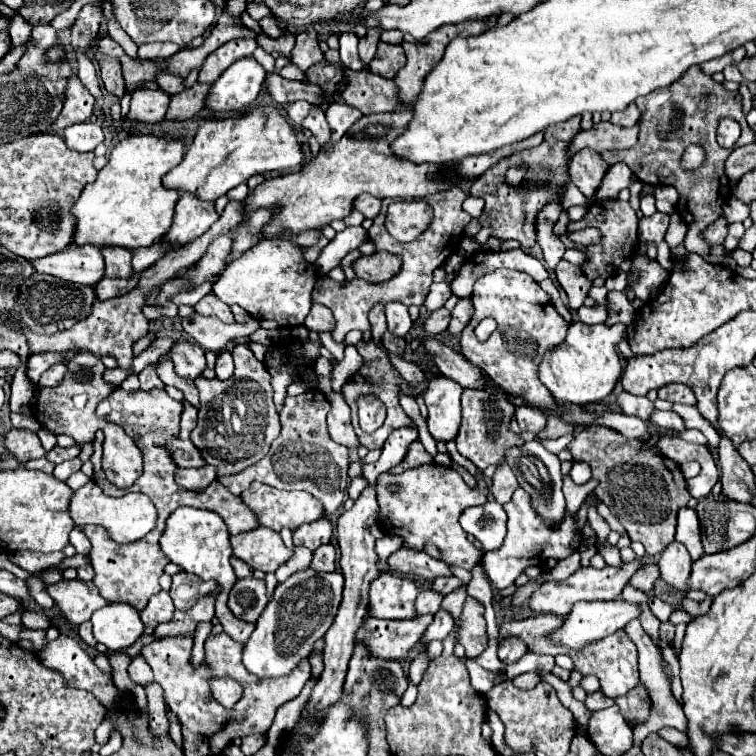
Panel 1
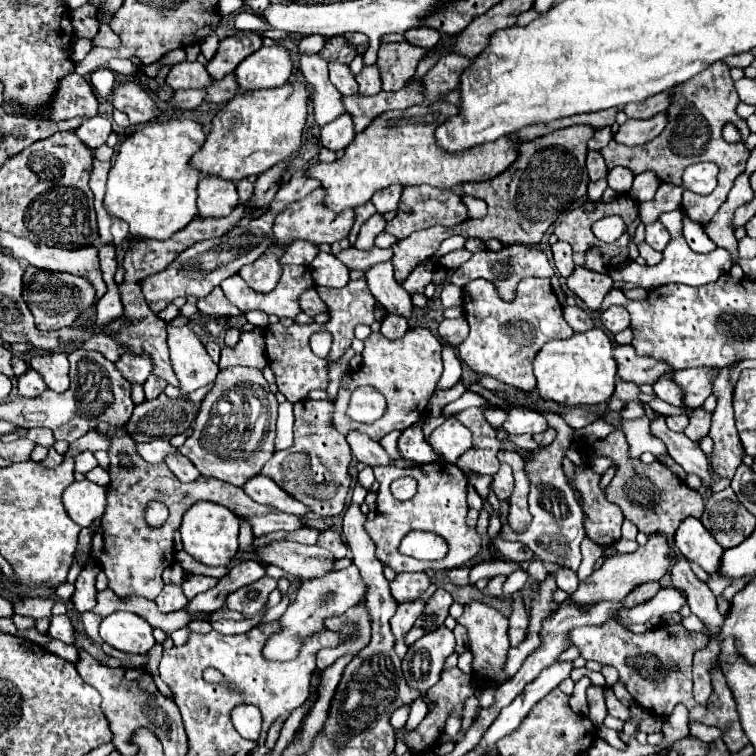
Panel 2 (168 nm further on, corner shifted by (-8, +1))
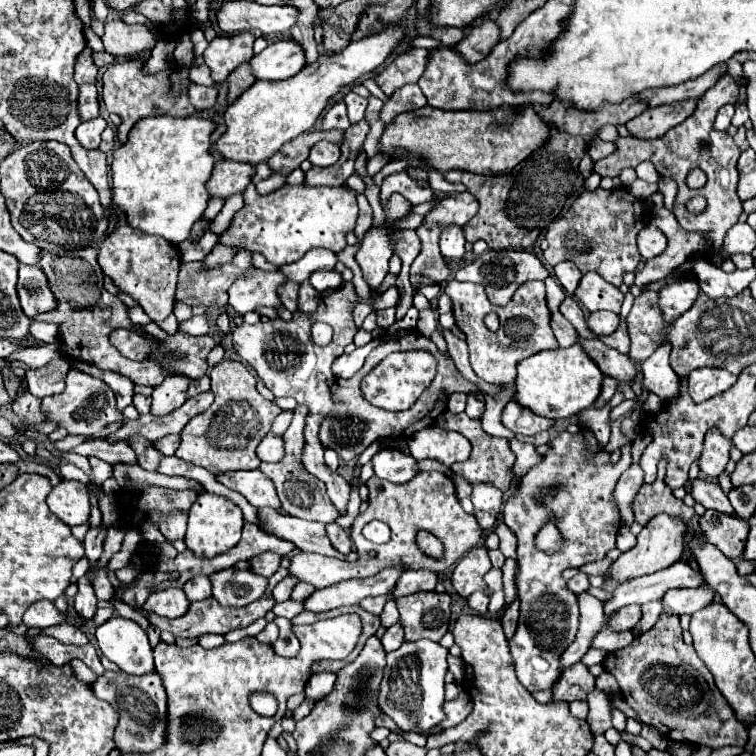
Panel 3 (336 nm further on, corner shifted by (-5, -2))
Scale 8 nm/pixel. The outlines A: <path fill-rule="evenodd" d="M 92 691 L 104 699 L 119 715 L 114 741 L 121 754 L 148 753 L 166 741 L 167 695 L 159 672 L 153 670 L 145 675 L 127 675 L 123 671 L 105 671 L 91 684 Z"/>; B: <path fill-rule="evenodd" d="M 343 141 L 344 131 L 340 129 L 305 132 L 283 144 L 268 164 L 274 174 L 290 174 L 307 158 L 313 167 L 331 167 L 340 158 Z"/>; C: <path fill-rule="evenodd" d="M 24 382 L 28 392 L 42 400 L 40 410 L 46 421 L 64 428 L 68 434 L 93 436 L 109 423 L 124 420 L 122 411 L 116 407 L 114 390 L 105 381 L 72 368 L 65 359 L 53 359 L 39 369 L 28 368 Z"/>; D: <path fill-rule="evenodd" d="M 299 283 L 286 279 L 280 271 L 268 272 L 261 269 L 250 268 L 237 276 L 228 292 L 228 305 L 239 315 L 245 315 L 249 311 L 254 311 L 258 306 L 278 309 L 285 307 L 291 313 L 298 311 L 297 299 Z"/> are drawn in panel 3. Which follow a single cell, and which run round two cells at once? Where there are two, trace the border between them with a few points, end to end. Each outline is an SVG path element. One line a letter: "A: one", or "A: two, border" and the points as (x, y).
A: one
B: two, border (340, 147), (335, 142), (319, 140), (308, 152), (308, 157)
C: two, border (72, 368), (65, 376), (64, 388), (57, 394), (45, 396), (42, 400)
D: two, border (288, 281), (283, 282), (277, 288), (278, 299), (282, 306)

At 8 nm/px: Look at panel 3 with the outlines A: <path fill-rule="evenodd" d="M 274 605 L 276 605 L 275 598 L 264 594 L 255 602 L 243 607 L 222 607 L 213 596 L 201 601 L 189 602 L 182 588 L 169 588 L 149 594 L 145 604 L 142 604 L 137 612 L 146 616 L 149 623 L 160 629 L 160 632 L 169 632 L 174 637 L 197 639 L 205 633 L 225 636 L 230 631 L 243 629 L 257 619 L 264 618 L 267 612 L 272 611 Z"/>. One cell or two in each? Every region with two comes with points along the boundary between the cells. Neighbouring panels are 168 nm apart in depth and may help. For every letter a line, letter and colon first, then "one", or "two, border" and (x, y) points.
A: two, border (190, 602), (188, 609), (177, 618), (167, 618), (154, 613), (148, 613), (140, 608)

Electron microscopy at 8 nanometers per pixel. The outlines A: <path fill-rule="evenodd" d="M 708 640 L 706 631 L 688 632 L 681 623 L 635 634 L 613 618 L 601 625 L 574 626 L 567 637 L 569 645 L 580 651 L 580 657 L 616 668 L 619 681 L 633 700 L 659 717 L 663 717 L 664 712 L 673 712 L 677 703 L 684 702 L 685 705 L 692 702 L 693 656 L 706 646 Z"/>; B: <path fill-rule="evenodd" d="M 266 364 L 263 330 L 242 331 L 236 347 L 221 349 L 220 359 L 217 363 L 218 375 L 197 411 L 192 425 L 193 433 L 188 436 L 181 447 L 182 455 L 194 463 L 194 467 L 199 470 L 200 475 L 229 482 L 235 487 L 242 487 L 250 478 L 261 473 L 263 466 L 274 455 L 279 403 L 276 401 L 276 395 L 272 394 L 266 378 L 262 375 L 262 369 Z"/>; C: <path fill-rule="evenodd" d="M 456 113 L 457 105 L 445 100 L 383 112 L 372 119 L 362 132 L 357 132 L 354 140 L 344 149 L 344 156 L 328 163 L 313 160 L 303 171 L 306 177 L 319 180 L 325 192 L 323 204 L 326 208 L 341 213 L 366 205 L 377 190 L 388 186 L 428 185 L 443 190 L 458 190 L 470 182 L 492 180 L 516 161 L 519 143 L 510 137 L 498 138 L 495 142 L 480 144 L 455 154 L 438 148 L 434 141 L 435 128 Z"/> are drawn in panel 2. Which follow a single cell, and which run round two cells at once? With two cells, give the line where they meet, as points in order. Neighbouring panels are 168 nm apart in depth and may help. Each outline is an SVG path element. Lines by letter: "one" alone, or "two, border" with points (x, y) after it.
A: one
B: two, border (219, 370), (236, 364), (254, 366), (261, 370)
C: one

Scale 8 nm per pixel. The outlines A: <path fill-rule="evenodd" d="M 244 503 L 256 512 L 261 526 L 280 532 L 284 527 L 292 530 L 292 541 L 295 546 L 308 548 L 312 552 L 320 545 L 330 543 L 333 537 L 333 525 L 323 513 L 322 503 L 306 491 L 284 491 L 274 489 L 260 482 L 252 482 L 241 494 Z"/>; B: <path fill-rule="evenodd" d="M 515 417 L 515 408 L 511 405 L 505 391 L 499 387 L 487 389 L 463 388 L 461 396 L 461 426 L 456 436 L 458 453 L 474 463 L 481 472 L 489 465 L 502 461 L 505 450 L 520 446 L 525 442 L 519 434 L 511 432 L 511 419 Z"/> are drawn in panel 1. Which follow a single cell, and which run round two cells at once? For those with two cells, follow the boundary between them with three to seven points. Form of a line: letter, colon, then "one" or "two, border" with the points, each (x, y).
A: two, border (325, 517), (322, 516), (316, 520), (299, 524), (292, 531)
B: one

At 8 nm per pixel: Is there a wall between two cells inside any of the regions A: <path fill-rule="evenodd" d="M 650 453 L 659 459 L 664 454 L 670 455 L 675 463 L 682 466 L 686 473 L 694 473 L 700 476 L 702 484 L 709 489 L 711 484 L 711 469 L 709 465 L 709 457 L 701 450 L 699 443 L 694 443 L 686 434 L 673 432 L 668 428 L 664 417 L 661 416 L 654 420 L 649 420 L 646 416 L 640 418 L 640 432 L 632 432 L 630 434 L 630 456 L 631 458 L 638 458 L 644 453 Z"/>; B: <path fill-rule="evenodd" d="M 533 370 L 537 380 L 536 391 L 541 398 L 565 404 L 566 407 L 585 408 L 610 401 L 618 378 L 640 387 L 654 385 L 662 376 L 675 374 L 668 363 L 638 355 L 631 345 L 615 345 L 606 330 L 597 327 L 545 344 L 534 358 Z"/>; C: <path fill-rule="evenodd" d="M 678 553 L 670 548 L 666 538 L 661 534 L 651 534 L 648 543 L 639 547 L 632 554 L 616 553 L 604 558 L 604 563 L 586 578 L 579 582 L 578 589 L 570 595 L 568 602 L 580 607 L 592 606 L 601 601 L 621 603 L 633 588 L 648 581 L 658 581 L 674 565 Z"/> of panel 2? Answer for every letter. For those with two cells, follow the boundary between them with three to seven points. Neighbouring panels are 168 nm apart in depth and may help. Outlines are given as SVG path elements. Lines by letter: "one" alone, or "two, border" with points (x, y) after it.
A: two, border (651, 421), (649, 423), (649, 431), (665, 446), (666, 453)
B: two, border (615, 345), (612, 355), (617, 363), (616, 374), (618, 377)
C: one

